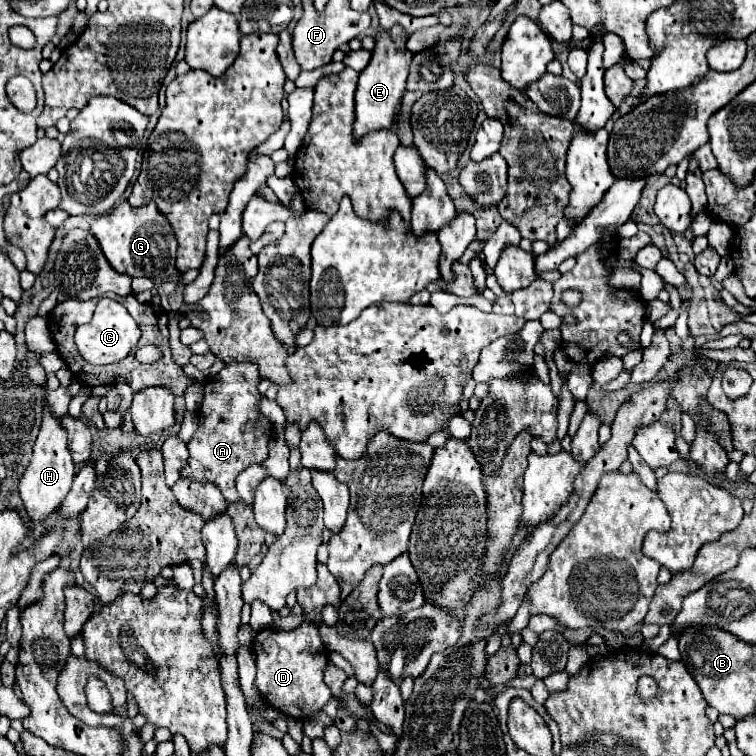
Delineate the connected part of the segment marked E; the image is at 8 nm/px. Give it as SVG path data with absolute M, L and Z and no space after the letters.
M394 24L390 30L380 30L376 34L376 46L372 50L372 58L368 66L360 72L358 88L356 88L356 122L354 134L360 138L378 128L390 128L394 114L398 110L400 98L406 90L408 68L412 62L412 52L406 50L408 34L400 24Z

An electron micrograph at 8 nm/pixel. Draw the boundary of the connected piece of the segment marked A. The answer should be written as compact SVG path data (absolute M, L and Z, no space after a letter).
M230 362L204 384L204 400L198 412L200 424L194 438L188 442L190 458L182 476L214 482L222 490L226 502L240 502L236 476L250 464L258 464L268 456L272 432L270 420L260 412L262 394L258 392L258 384L261 380L256 364Z

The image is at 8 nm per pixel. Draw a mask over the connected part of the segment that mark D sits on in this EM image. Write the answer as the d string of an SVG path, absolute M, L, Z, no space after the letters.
M318 564L318 580L308 590L306 600L302 600L304 622L292 632L277 632L269 628L258 632L254 638L254 656L258 670L256 690L272 708L292 718L310 718L310 714L320 712L324 704L332 698L330 688L322 680L328 658L318 634L318 622L322 620L322 608L326 604L340 604L340 584L328 572L326 564Z

